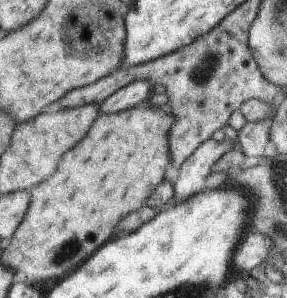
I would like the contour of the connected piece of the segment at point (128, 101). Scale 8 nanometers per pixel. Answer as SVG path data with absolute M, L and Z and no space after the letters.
M133 82L133 86L119 90L117 94L113 94L109 100L101 104L99 118L103 114L123 114L123 112L131 112L143 106L153 96L151 88L153 88L151 82Z

